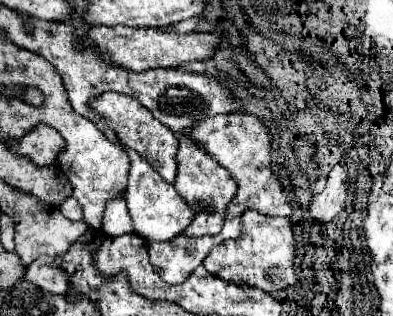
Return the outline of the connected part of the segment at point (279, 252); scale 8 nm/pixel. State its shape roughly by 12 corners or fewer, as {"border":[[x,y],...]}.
{"border":[[246,210],[246,240],[210,250],[204,268],[276,292],[298,282],[288,218]]}

